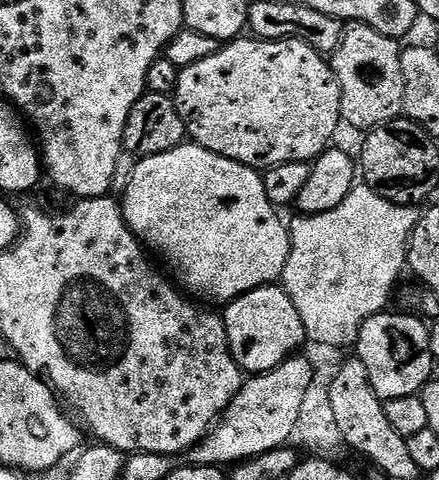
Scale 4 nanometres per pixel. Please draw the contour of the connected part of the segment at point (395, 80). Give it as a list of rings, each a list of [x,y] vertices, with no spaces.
[[[355,24],[343,34],[341,46],[329,63],[341,86],[341,117],[344,125],[370,130],[403,116],[405,78],[401,74],[401,44],[396,37],[373,30],[368,24]]]

